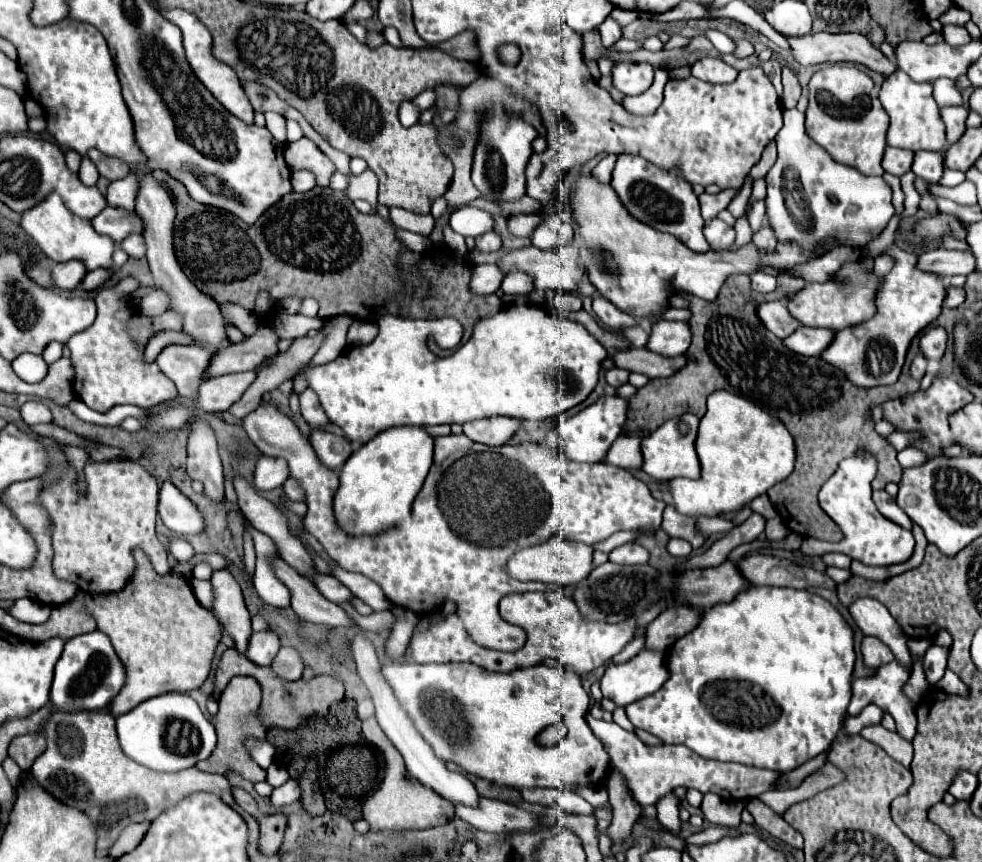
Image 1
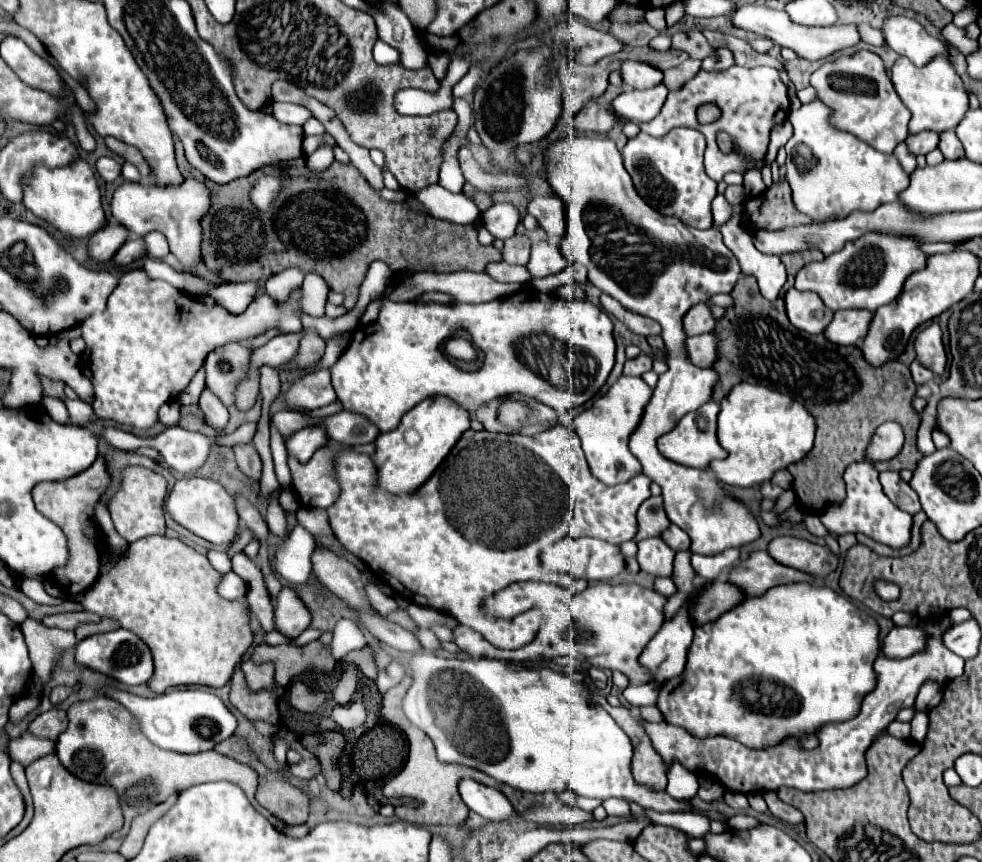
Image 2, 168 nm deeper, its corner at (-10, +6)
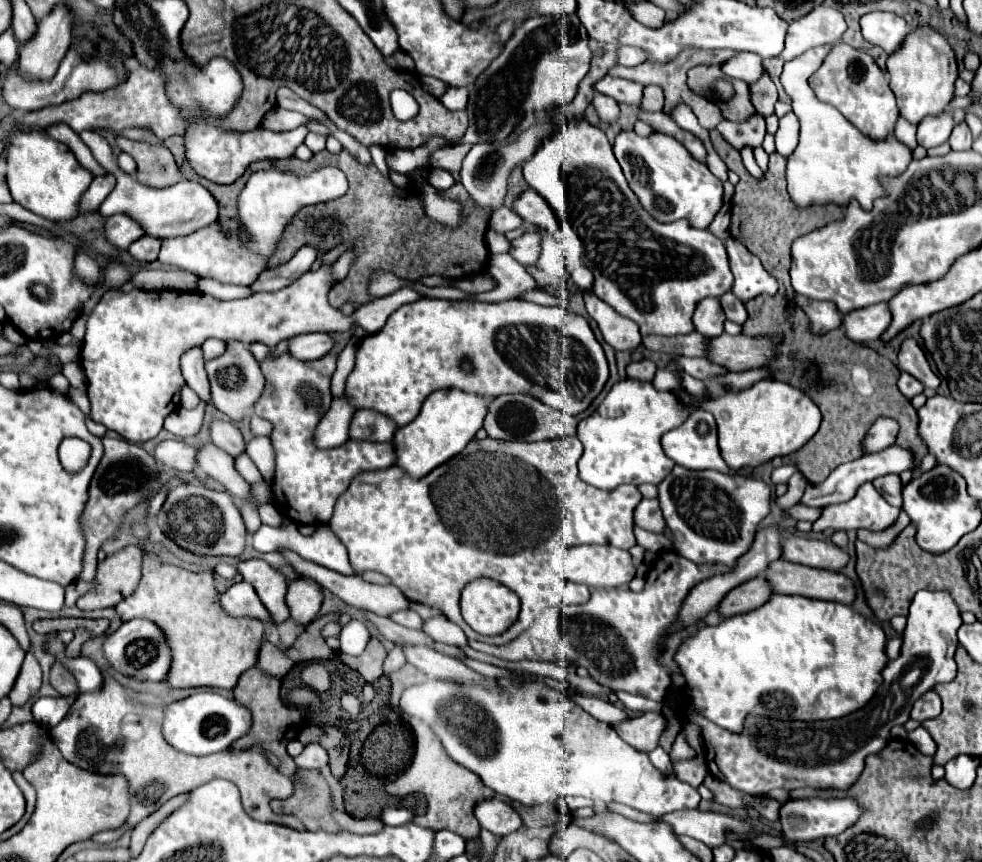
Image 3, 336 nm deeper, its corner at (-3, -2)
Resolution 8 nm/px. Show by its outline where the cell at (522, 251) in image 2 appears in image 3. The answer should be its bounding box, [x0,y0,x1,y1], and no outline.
[509,232,541,266]

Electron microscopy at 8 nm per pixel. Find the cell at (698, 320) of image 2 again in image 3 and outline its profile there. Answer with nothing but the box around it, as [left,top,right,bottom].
[693,298,725,338]

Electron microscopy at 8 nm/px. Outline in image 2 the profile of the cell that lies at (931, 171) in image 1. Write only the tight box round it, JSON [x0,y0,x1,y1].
[938,130,964,158]

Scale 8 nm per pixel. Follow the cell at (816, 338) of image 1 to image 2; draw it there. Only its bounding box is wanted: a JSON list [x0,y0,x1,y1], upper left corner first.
[824,308,874,346]

